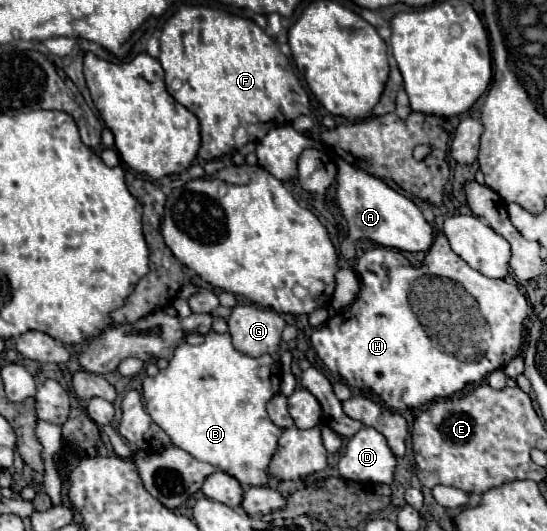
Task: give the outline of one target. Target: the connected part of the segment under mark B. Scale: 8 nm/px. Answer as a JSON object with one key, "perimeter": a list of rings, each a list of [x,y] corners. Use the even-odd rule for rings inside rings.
{"perimeter":[[[211,331],[205,335],[205,341],[201,345],[181,343],[175,349],[175,355],[169,361],[167,369],[159,371],[155,377],[143,379],[141,395],[147,413],[169,435],[173,447],[187,451],[199,461],[219,467],[219,471],[235,477],[241,485],[269,485],[267,465],[271,461],[271,455],[275,453],[281,429],[271,423],[265,407],[267,401],[277,395],[279,385],[280,377],[273,373],[273,359],[269,355],[263,355],[259,359],[247,357],[233,347],[229,333],[219,335]]]}

